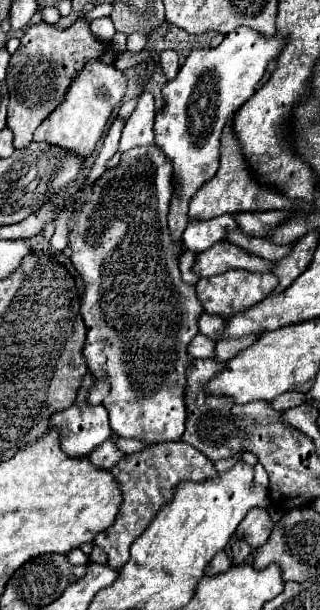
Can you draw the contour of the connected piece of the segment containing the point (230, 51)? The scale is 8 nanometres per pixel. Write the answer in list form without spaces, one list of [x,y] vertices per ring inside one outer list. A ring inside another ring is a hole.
[[[238,27],[228,33],[216,49],[194,49],[178,75],[162,89],[166,99],[164,109],[156,115],[154,133],[156,145],[172,163],[172,183],[178,185],[168,211],[168,227],[176,243],[182,243],[182,231],[188,223],[188,203],[196,189],[202,187],[218,171],[220,133],[228,119],[236,115],[244,101],[248,101],[270,59],[278,57],[286,39],[264,37],[250,27]]]

